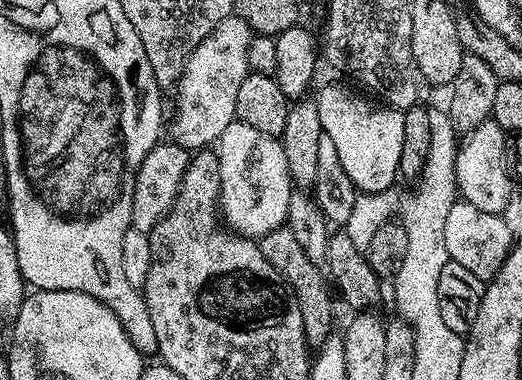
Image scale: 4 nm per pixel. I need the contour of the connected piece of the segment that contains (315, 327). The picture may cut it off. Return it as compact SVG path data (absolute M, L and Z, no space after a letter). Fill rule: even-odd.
M280 227L269 231L264 237L258 238L257 244L261 255L265 255L265 259L269 259L269 263L273 263L275 270L282 277L286 277L287 284L291 286L295 293L297 303L301 307L301 323L308 346L318 347L323 345L325 339L333 331L333 325L331 325L332 290L329 288L324 272L322 275L319 271L320 266L311 261L309 255L305 255L305 251L301 251L301 243L297 243L293 231L289 228ZM327 285L329 290L327 290Z

